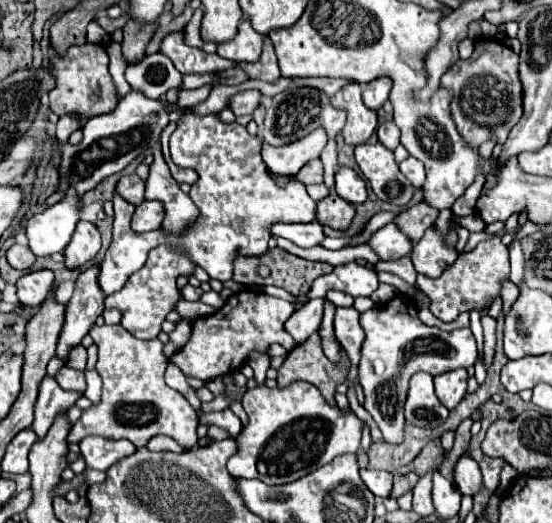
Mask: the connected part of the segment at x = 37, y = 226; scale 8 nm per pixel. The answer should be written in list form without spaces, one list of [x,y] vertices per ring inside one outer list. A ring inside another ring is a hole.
[[[67,196],[65,200],[49,206],[47,210],[29,218],[25,234],[29,238],[29,248],[35,256],[51,256],[65,250],[79,222],[79,198]]]

